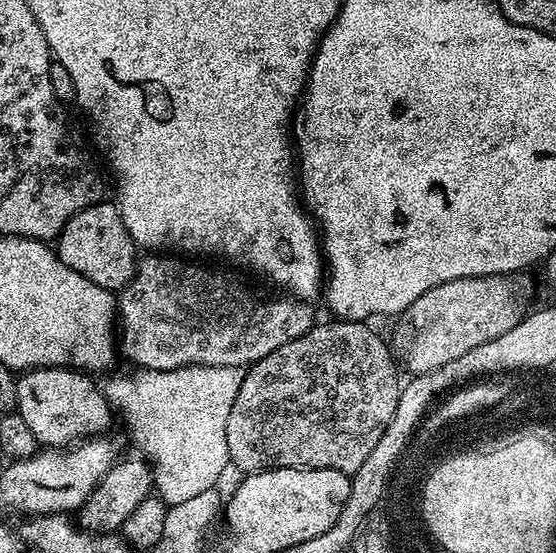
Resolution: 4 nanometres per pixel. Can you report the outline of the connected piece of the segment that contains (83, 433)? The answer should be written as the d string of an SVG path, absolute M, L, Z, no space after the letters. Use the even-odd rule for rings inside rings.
M37 367L34 371L26 371L17 380L17 409L16 414L27 421L31 433L35 433L38 444L49 449L65 449L78 441L90 437L101 437L106 434L109 422L115 419L115 412L110 407L100 386L92 383L88 374L68 367Z

